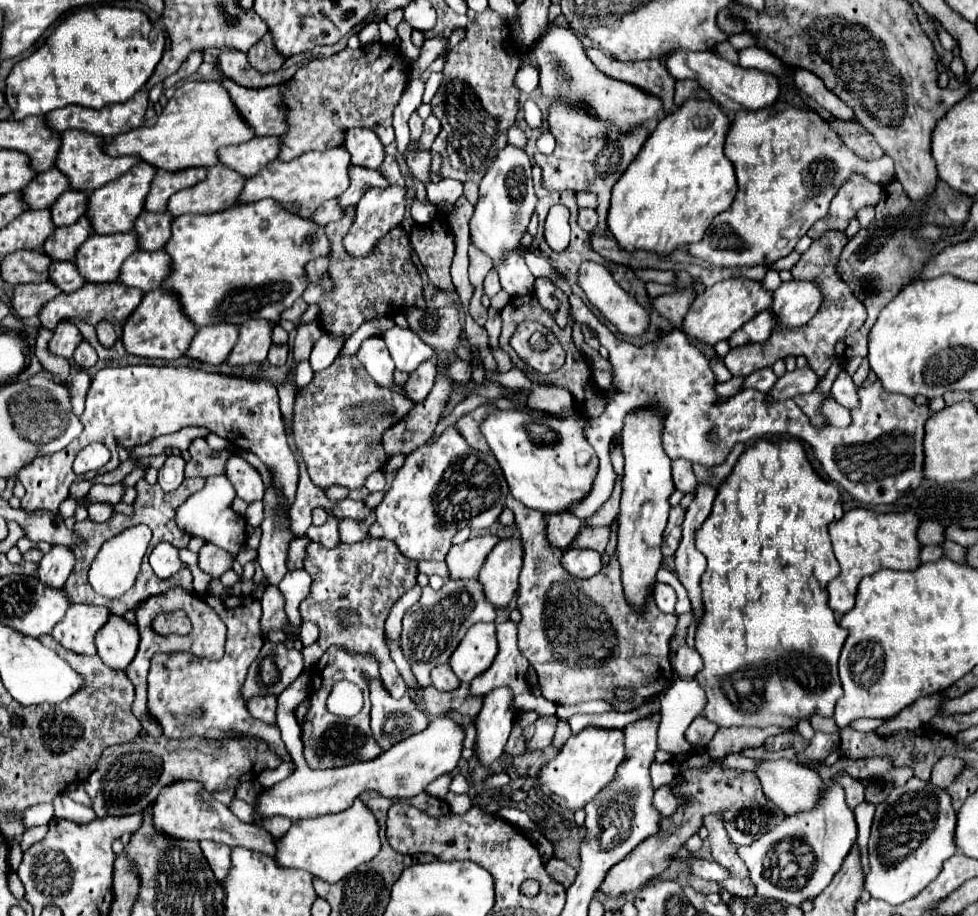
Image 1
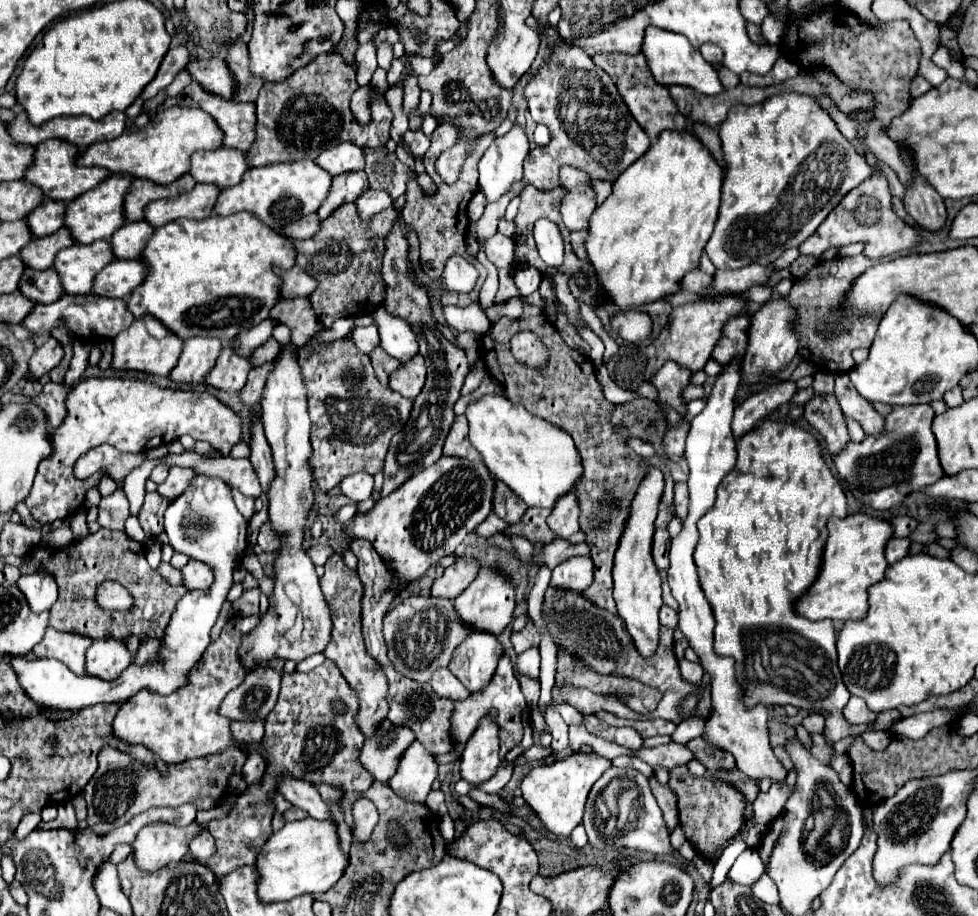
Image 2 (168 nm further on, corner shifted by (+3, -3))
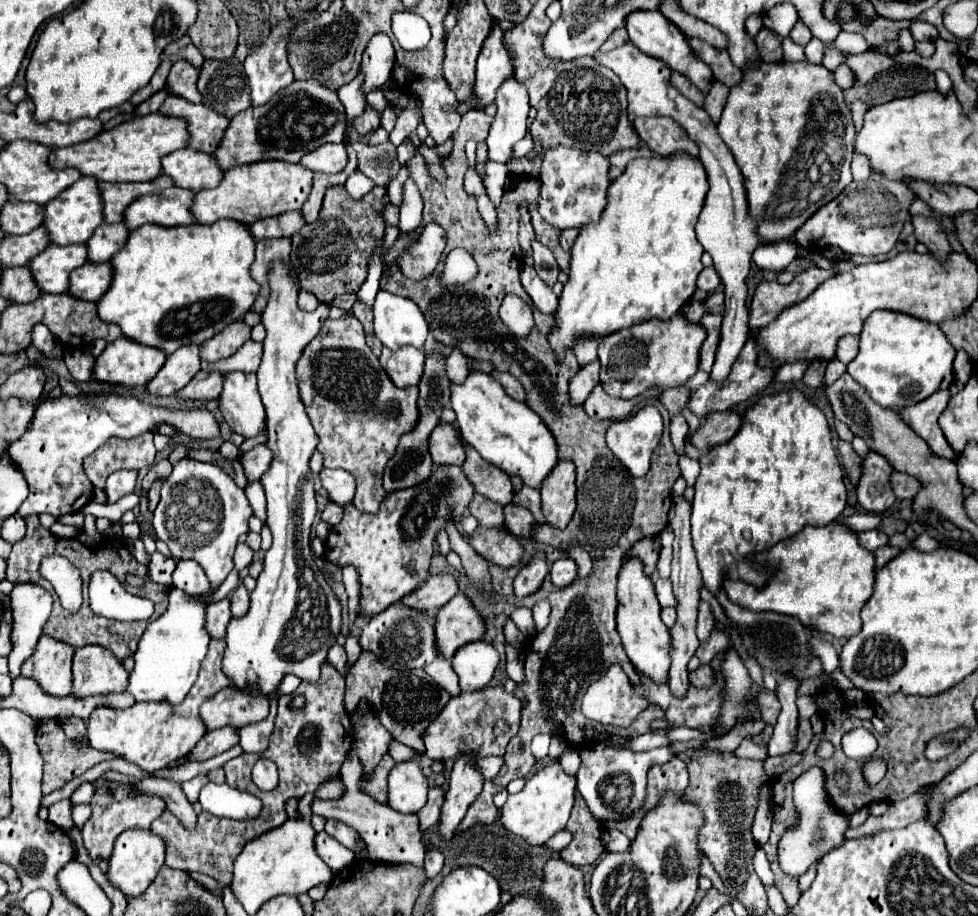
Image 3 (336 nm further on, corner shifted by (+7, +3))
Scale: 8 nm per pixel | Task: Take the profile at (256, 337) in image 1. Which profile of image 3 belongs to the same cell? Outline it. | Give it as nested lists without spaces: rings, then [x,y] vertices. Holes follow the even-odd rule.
[[[200,370],[194,376],[194,380],[178,392],[178,396],[180,398],[190,398],[190,400],[200,400],[200,402],[216,400],[222,392],[222,386],[224,386],[224,374],[222,372]]]

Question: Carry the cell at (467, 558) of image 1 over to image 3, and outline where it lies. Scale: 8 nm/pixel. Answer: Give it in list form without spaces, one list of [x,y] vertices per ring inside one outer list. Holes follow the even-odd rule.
[[[442,572],[424,580],[414,592],[404,596],[402,602],[406,606],[426,610],[430,616],[434,616],[438,608],[442,608],[450,598],[454,598],[456,592],[458,592],[458,578],[448,572]]]

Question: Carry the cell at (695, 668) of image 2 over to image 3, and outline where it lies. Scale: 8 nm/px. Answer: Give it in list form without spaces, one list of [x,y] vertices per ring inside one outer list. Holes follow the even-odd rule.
[[[702,664],[702,666],[698,666],[696,670],[688,672],[688,678],[690,678],[690,684],[694,684],[694,686],[698,686],[698,688],[710,686],[710,684],[714,682],[712,670],[710,670],[710,666],[706,666],[706,664]]]

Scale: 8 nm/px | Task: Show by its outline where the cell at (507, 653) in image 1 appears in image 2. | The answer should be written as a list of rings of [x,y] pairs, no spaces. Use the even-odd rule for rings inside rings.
[[[502,656],[498,662],[498,670],[492,678],[492,682],[480,690],[468,696],[462,702],[454,702],[454,712],[452,712],[452,736],[454,736],[454,750],[462,754],[466,740],[474,734],[478,728],[478,722],[490,714],[490,710],[496,710],[494,722],[500,726],[500,760],[502,762],[512,762],[520,752],[528,750],[532,746],[532,730],[530,730],[530,708],[524,700],[524,694],[520,690],[520,682],[514,676],[514,668],[508,656]]]

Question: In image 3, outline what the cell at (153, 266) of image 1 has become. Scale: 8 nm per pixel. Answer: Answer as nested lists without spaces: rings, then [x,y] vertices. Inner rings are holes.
[[[86,262],[78,270],[70,274],[70,290],[68,294],[74,294],[74,298],[82,300],[100,300],[114,278],[114,268],[110,262]]]

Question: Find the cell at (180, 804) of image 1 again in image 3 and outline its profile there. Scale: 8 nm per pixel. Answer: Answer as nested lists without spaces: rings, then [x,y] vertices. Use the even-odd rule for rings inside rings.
[[[124,830],[116,842],[114,842],[114,852],[110,856],[110,870],[106,874],[106,878],[124,892],[126,898],[130,896],[138,896],[142,894],[150,882],[156,878],[158,870],[162,868],[166,858],[166,842],[162,842],[162,838],[158,834],[154,834],[152,830]]]

